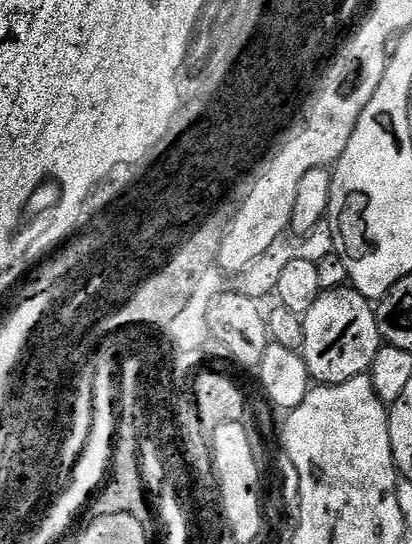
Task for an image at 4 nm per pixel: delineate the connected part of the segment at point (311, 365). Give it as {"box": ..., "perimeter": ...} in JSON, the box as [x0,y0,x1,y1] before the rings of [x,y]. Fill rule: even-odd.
{"box":[301,286,381,385],"perimeter":[[[342,286],[324,291],[317,302],[313,302],[313,310],[303,317],[303,329],[305,342],[301,355],[316,385],[340,384],[349,382],[349,378],[370,373],[381,341],[372,301],[365,299],[354,288]]]}

